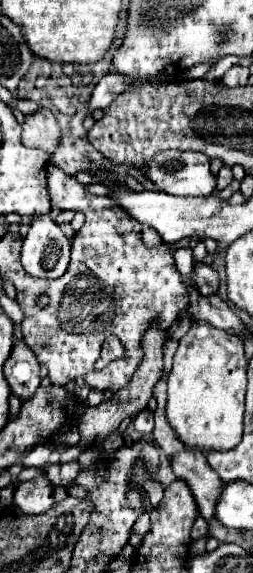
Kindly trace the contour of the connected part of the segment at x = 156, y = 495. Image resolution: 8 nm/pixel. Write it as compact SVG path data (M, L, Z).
M145 481L143 487L147 489L149 493L149 499L151 499L151 509L157 509L163 501L163 487L157 483L157 481Z

